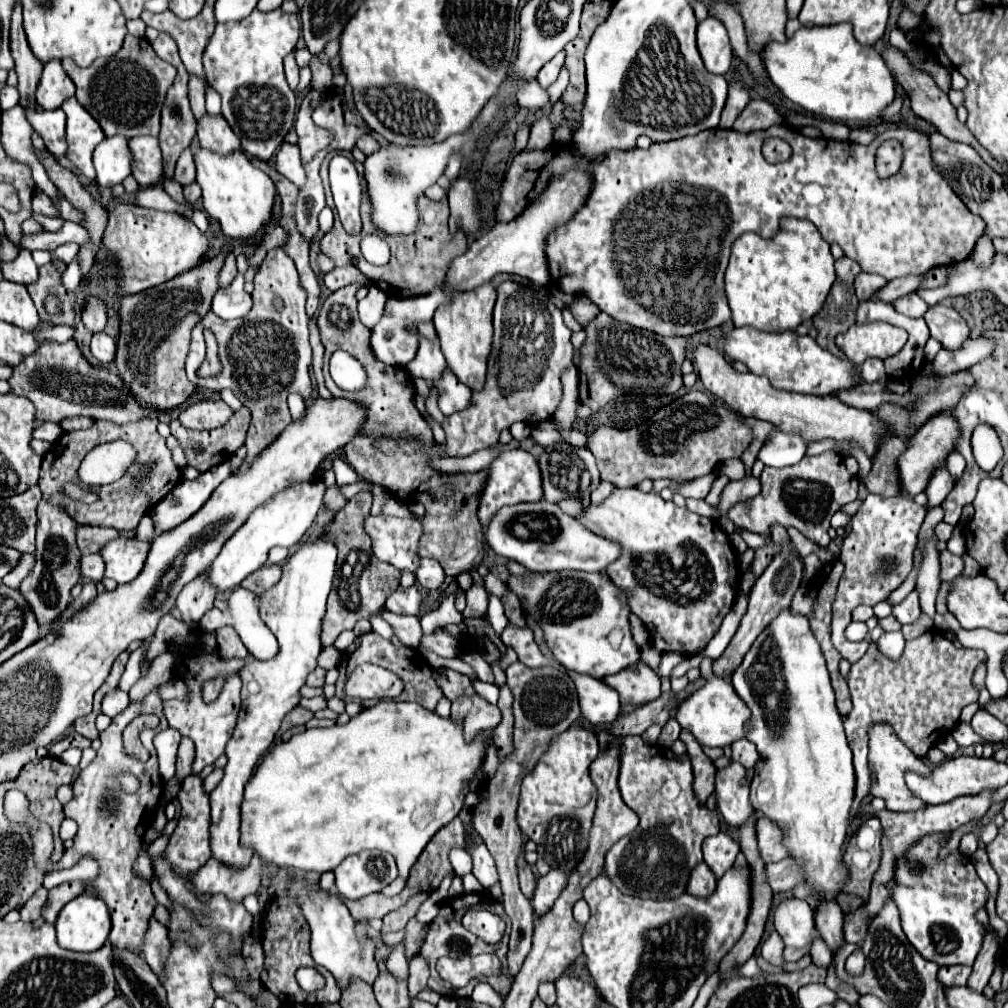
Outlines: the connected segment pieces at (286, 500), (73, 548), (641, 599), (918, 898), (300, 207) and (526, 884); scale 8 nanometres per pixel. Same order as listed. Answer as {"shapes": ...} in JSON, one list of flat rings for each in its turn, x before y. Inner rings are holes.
{"shapes":[[[319,478,313,482,299,482,281,490,279,494,269,498,265,504,255,508,247,518,247,522,225,542,219,556,211,564,209,580,217,586,217,590,225,592,225,590,237,588,243,578,247,578,267,562,267,554,271,548,275,546,291,548,299,544,307,528,313,524,319,508,323,506,325,490,327,486]],[[45,500,39,502,39,524,37,524,37,550,35,566,29,576,21,582,19,590,27,598,31,610,39,618,39,626,51,624,71,602,71,588,81,578,81,552,75,542,75,520,63,512,63,508,51,506]],[[617,488,603,504,589,504,579,516,583,526,591,532,621,544,617,562,607,566,609,578,621,586,629,596,629,608,637,614,649,630,649,640,659,652,679,652,695,656,717,634,725,614,731,610,739,586,737,552,729,536,711,518,679,508,673,502,663,502,655,492,639,492,637,488],[699,584,699,594,691,594]],[[933,834,931,838,921,838,907,852,907,858,899,858,895,870,897,886,891,890,891,896,901,912,903,932,925,960,939,966,973,966,985,932,975,912,985,906,989,892,977,876,971,858,963,856,959,850,951,852,945,860,937,860,943,846,941,834]],[[311,160,305,162,305,174,307,174,307,182,305,186,299,190,297,200,295,200,295,210,293,210,293,218,295,218,295,226,301,234,301,238,311,246,317,232,319,232,319,224,317,224,317,216,319,212,325,208,325,194,323,194,323,182,319,176,319,168,321,168,323,160]],[[523,854,519,856,519,882,521,882,521,892,523,892,527,898,533,898,537,878,535,878,535,874,531,872,529,864,523,860]]]}

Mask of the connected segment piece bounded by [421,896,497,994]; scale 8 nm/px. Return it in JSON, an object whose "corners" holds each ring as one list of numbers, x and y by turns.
{"corners":[[457,896,457,898,451,898,439,912,439,916,429,924,429,932,427,932,427,938,421,946,421,956,425,956,429,960,429,968,431,968,431,976,429,976,429,988,433,988,435,992,439,994,449,994,449,990,445,988,447,984,439,978,437,970,435,970,435,962,441,958,441,956,463,956,463,954,479,954,479,952,497,952,495,946,491,944,485,944,481,942,479,938,475,938,471,932,467,932,461,924,461,918,463,918,463,912,465,912,465,896]]}

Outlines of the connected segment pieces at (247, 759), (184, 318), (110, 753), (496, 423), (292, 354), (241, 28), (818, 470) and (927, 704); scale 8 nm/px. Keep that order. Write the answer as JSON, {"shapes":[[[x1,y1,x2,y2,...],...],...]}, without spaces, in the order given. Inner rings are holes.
{"shapes":[[[311,540,301,546,293,556,283,562,283,576,281,580,261,594,261,614,267,628,279,640,279,652,271,660,257,660,249,650,243,646,241,638,231,628,217,630,217,644,221,658,243,658,245,666,239,670,239,678,243,682,241,688,241,706,243,712,237,720,233,738,227,744,227,766,225,776,219,786,209,794,211,802,211,852,221,862,241,868,247,866,251,860,253,850,241,846,241,802,243,790,249,778,253,776,253,768,257,766,259,758,269,750,273,738,281,726,283,716,293,710,301,700,301,686,305,684,311,670,317,666,317,656,321,652,319,630,321,620,325,614,325,602,331,590,331,582,335,576,335,560,337,550,331,540]],[[231,246,205,260,195,270,159,284,145,292,125,296,119,302,119,340,115,366,121,380,129,386,131,394,151,410,173,410,187,402,195,392,195,384,189,384,185,376,185,356,191,338,191,330,211,310,211,300,219,288,217,274,225,262]],[[153,690,143,698,143,702,129,704,129,708,123,714,115,716,109,728,99,734,101,748,97,750,95,760,85,770,81,770,79,776,75,778,73,800,65,804,65,816,79,824,79,830,73,838,75,844,71,850,65,850,63,858,57,864,53,864,53,870,63,870,63,868,75,866,85,856,97,860,99,876,91,882,91,886,95,888,95,894,107,904,109,914,111,914,109,942,119,948,133,950,133,952,139,952,143,934,147,932,147,922,153,916,153,906,155,906,155,896,151,892,149,882,133,872,133,864,137,862,137,856,143,846,143,834,153,822,153,814,161,800,163,784,165,784,157,768,157,754,155,754,153,744,149,746,151,758,145,764,129,758,123,752,121,734,125,726,139,714,159,716,161,722,159,722,157,732,167,728,167,720,163,718,163,702,157,690],[119,772,133,774,139,780,139,790,133,794,127,794,125,790,121,790,117,782]],[[511,280,499,284,493,326,495,338,485,390,473,392,473,404,467,410,445,416,443,430,447,448,441,457,465,457,481,448,491,448,499,442,499,432,503,428,511,428,511,424,519,420,539,424,551,418,561,402,561,374,573,366,575,350,571,344,571,330,545,292]],[[269,250,263,264,255,274,253,290,253,308,241,320,221,320,213,312,203,318,203,326,209,328,219,344,221,372,211,378,195,380,197,386,209,390,229,388,245,408,251,410,251,424,247,430,247,458,239,466,239,474,247,470,255,456,259,456,277,436,291,424,291,414,287,408,287,396,297,392,303,400,309,400,313,392,309,366,311,366,311,346,309,346,309,326,305,314,307,292,299,284,299,274,293,260,281,250],[275,298,283,300,281,310,275,310],[263,378,261,384,255,380],[269,408,275,408,273,414,267,414]],[[255,8,241,22,217,24,215,34,211,36,211,42,203,54,207,82,211,88,219,92,221,102,223,102,223,118,233,128,233,132,239,136,241,146,247,156,267,162,269,158,273,158,287,130,293,126,295,110,297,110,297,94,287,86,287,80,283,74,283,60,297,46,299,34,301,34,301,24,299,24,297,14,287,14,281,8,271,10,271,12,261,12]],[[821,452,817,456,805,456,801,462,787,468,765,468,761,474,761,494,753,500,741,502,729,510,729,518,755,534,769,536,771,526,781,524,785,528,797,528,803,536,819,544,829,546,827,534,831,516,841,510,847,502,853,502,859,492,857,476,851,476,845,462,835,452]],[[931,628,915,640,905,644,903,656,891,660,883,656,875,642,871,642,865,656,851,666,847,684,851,688,853,708,845,720,845,734,849,748,853,750,853,768,855,768,855,800,851,806,849,820,855,818,857,808,871,788,871,770,867,766,867,744,869,744,869,726,875,722,887,722,899,740,917,756,923,758,931,746,935,746,945,734,949,734,957,722,961,710,979,698,977,690,971,684,975,668,987,658,983,650,975,648,955,648,945,634]]]}

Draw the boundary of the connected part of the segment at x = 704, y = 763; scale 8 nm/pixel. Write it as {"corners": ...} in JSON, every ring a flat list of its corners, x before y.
{"corners":[[681,732,681,738,685,740,687,744,687,754,691,758,691,764,693,764,693,774,695,774,695,794,701,802,705,802,709,798,709,794,713,792,715,788,715,774,717,774,717,768,713,766,713,762,703,754,701,746,695,744,693,736,687,734,687,732]]}

